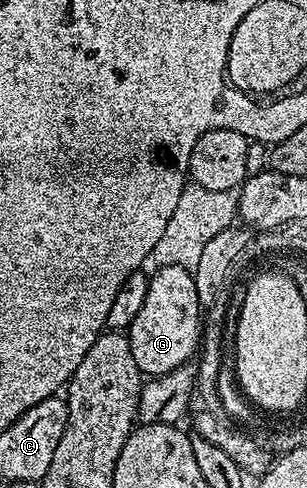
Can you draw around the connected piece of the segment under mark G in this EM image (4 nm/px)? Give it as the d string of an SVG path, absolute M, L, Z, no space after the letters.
M176 265L157 268L150 275L148 294L144 297L144 306L136 313L136 321L128 328L132 357L136 357L136 365L142 370L143 376L157 377L172 373L178 367L185 367L199 354L203 338L203 316L199 313L200 304L193 274L188 269L180 269Z

